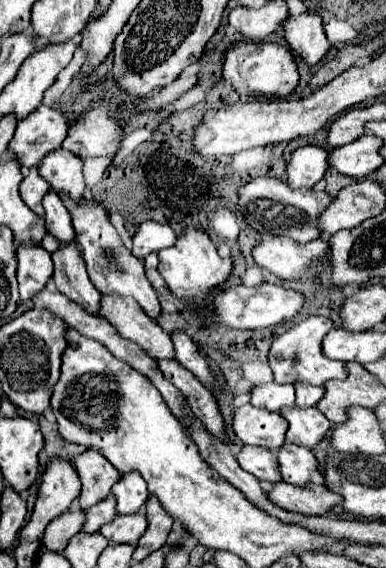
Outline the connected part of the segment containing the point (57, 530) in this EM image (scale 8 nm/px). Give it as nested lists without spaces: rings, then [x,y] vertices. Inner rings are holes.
[[[68,510],[64,512],[62,516],[54,518],[46,532],[44,532],[44,538],[42,538],[42,544],[46,550],[52,550],[52,552],[62,552],[68,544],[68,540],[82,530],[82,524],[84,524],[84,512],[82,510]]]

